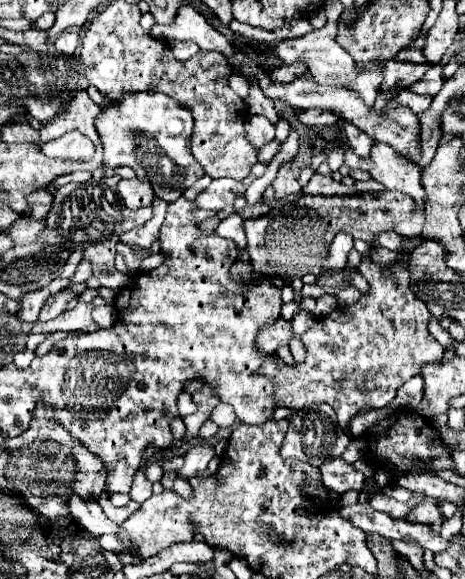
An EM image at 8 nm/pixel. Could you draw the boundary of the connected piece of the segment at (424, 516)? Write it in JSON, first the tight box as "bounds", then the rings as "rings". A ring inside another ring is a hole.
{"bounds":[407,503,443,535],"rings":[[[423,503],[423,505],[417,505],[415,509],[409,511],[407,521],[427,525],[435,535],[439,535],[441,523],[443,523],[443,517],[441,517],[441,521],[439,521],[439,517],[441,517],[441,511],[435,507],[435,503]]]}

